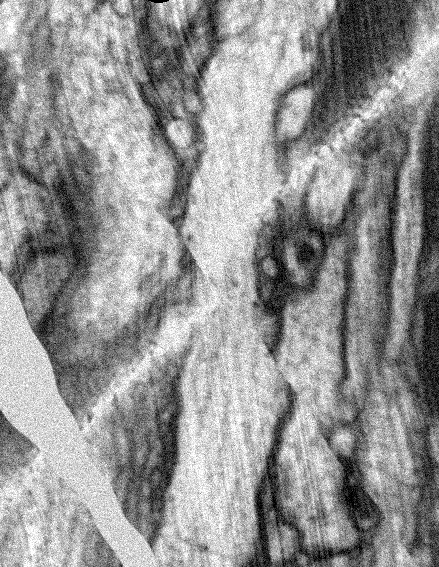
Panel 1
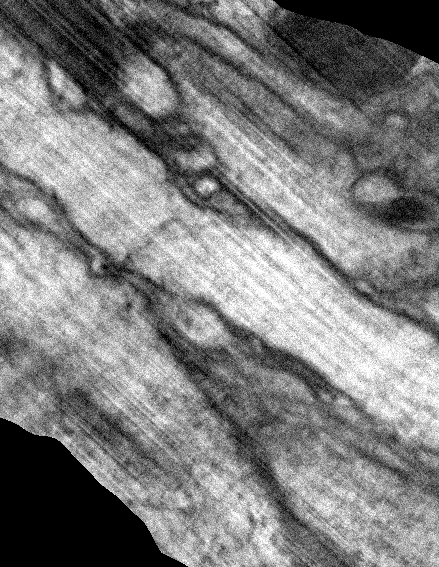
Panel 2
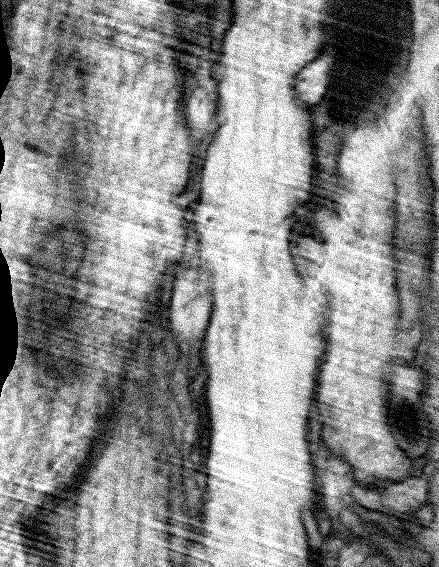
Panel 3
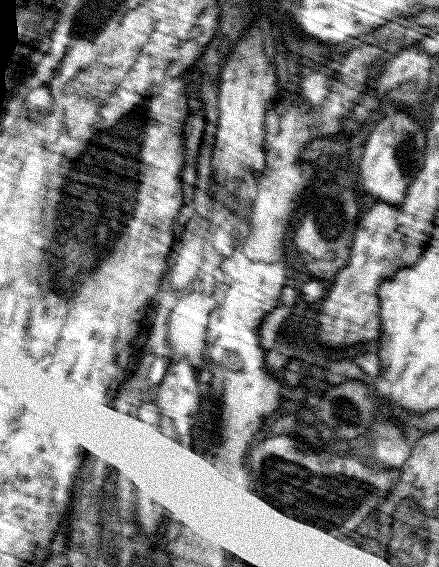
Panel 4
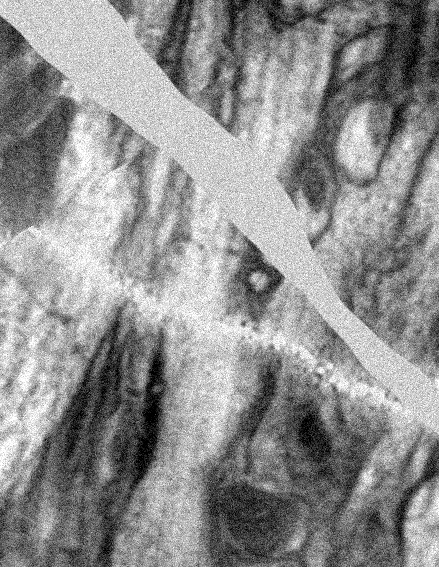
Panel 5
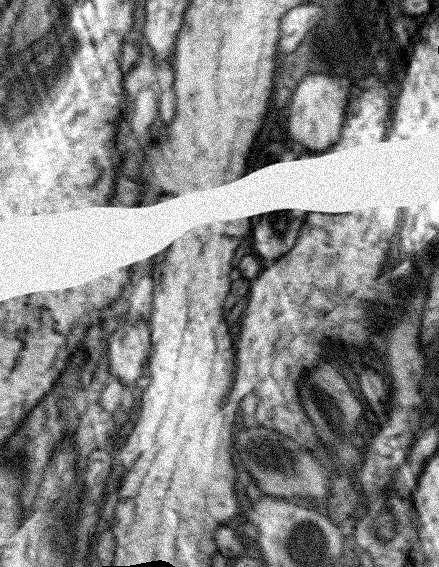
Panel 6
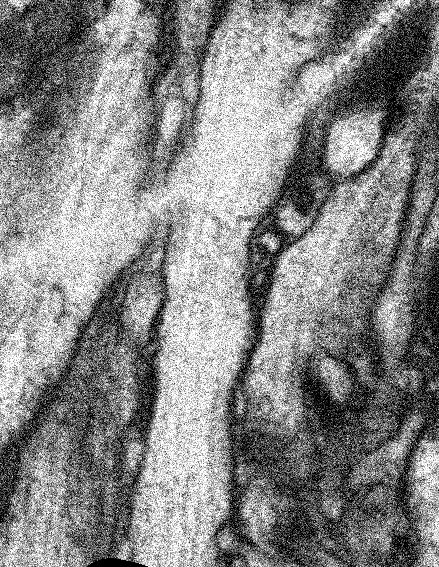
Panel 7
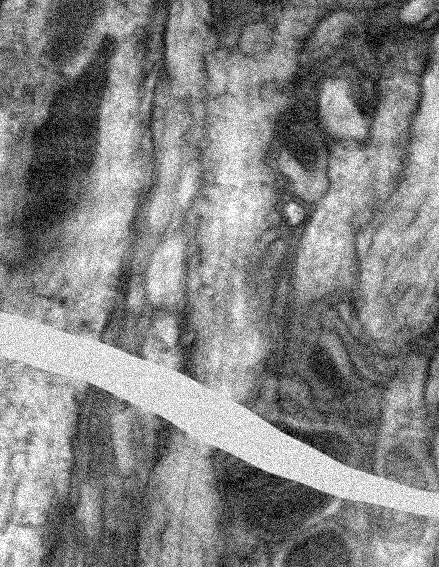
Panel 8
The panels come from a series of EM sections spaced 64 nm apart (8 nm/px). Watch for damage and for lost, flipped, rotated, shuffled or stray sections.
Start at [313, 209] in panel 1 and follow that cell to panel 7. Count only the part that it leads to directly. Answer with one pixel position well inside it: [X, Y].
[352, 142]

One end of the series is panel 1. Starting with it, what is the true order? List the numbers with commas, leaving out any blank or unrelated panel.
1, 3, 2, 7, 6, 5, 8, 4

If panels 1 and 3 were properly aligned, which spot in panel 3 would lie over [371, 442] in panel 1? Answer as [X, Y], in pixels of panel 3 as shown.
[433, 378]

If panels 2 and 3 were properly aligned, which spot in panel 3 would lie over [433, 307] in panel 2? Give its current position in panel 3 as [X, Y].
[336, 490]

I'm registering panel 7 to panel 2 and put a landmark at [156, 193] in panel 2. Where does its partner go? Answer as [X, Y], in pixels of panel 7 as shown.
[247, 204]

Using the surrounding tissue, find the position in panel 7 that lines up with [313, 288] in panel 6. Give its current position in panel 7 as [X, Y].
[339, 253]

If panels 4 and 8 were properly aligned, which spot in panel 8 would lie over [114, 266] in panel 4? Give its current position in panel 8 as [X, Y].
[79, 237]

